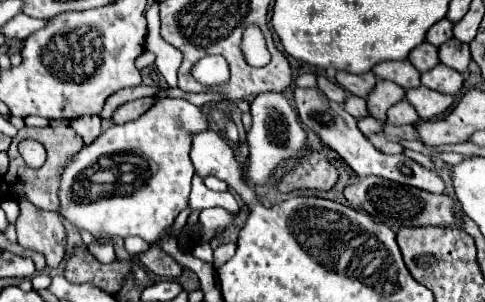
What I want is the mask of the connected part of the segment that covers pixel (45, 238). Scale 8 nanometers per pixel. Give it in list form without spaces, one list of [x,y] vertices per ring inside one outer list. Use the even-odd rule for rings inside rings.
[[[20,201],[20,217],[16,221],[18,243],[46,257],[48,267],[58,267],[66,257],[66,231],[56,211],[36,209],[28,201]]]

